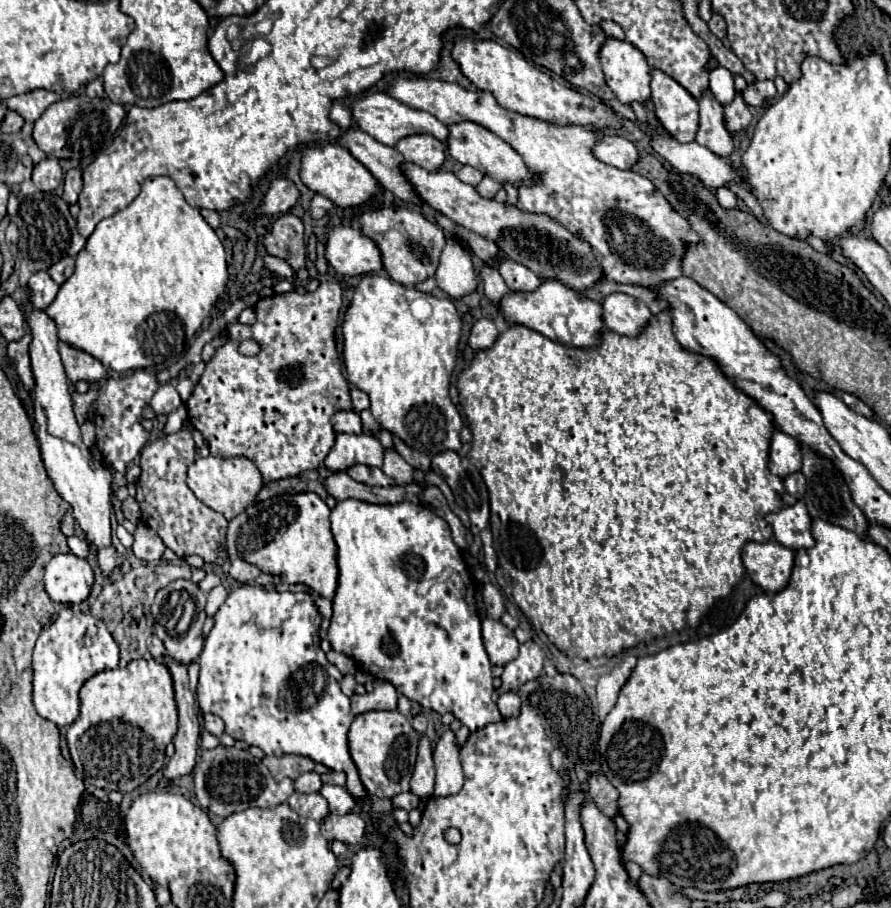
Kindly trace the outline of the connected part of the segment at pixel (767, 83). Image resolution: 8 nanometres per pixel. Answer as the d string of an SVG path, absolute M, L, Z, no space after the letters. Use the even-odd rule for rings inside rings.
M754 80L742 90L742 98L752 108L766 108L766 102L774 102L776 86L772 80Z

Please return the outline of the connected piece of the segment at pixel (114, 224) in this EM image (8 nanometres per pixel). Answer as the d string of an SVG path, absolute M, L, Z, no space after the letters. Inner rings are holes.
M152 176L152 178L146 178L144 180L140 194L136 196L136 200L130 206L126 206L124 210L116 212L114 216L104 218L102 222L98 222L98 226L92 232L92 236L88 238L86 246L76 256L76 270L74 270L74 274L68 278L68 282L64 282L60 286L60 292L58 292L56 300L48 306L46 314L56 322L56 326L58 326L58 338L62 342L66 342L66 344L70 344L70 346L74 346L78 350L84 350L84 352L92 354L108 370L114 370L114 372L128 372L128 370L138 370L138 368L158 368L160 370L160 368L168 368L170 364L174 364L184 354L184 348L186 348L184 344L202 326L204 318L210 314L214 302L218 300L220 292L224 290L226 282L228 282L226 252L224 252L224 246L222 246L220 238L216 236L216 232L202 218L200 210L194 208L194 206L190 206L186 202L186 198L178 190L178 186L168 176Z

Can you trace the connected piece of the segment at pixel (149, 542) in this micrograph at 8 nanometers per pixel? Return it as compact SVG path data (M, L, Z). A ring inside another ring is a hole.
M140 522L134 532L134 544L132 544L134 556L144 562L156 562L162 558L164 550L166 550L166 546L162 544L160 536L156 532L152 532L144 522Z

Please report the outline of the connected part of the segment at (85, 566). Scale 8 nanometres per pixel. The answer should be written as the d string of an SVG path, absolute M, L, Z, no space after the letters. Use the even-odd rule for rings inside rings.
M56 554L44 572L48 596L60 604L78 604L88 598L94 572L84 558L74 554Z

